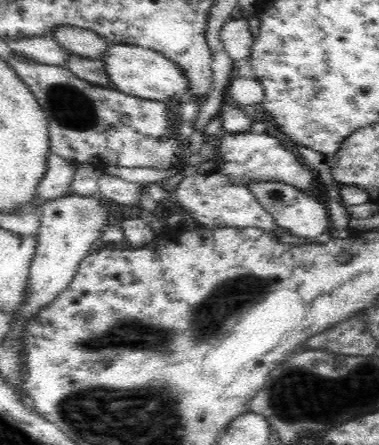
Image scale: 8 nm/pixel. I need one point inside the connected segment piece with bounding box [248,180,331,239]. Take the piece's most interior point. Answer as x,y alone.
302,215

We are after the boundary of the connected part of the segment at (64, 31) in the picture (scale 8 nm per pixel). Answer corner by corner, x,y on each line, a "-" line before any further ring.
68,25
56,27
50,37
68,53
92,59
104,58
111,45
94,31

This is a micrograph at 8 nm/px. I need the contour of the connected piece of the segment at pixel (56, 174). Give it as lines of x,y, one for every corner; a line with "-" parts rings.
56,153
47,156
47,167
40,184
37,186
37,196
42,200
54,200
64,196
71,190
75,175
75,166
70,160
66,160

